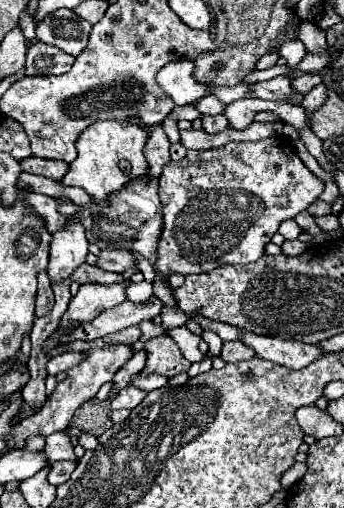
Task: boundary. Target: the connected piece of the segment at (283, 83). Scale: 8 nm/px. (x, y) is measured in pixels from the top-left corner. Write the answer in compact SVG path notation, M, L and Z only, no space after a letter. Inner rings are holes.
M275 77L263 83L255 83L251 85L251 97L257 99L271 99L271 101L281 101L285 97L291 97L295 103L301 103L301 95L293 93L291 89L291 81L287 77Z

